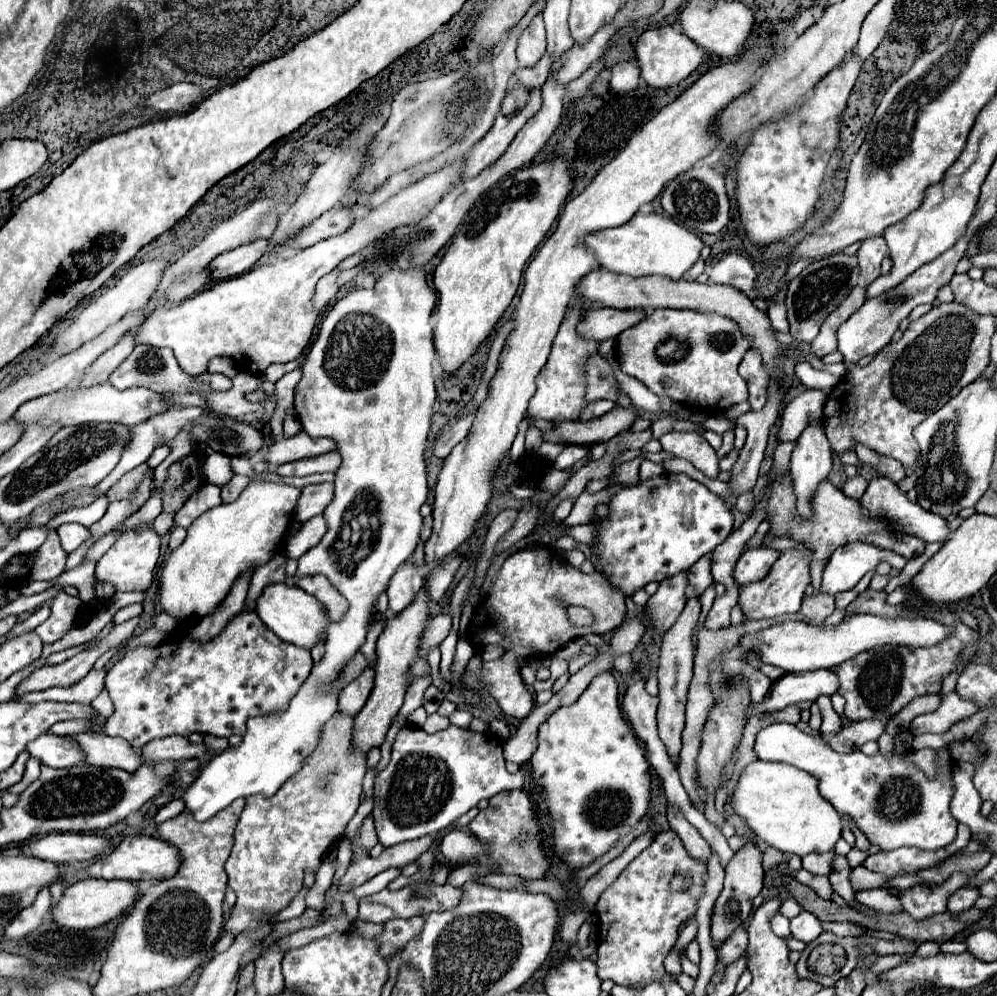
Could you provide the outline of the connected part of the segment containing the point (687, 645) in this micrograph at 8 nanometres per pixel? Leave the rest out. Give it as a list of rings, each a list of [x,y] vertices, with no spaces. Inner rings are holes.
[[[689,599],[685,611],[675,621],[675,625],[663,635],[661,643],[661,657],[659,657],[659,711],[657,711],[657,725],[659,737],[663,739],[669,755],[679,755],[681,751],[681,731],[685,727],[685,703],[687,703],[687,689],[693,677],[693,645],[691,645],[691,631],[697,625],[701,613],[699,599]]]

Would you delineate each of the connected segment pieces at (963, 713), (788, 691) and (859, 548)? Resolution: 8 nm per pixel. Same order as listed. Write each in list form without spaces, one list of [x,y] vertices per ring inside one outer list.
[[[955,689],[947,695],[943,695],[941,705],[937,711],[927,713],[927,715],[919,715],[913,719],[909,731],[913,735],[921,735],[921,733],[945,733],[949,731],[951,725],[955,725],[961,719],[967,719],[971,715],[977,713],[977,705],[975,701],[963,699]]]
[[[817,669],[805,673],[789,673],[773,683],[767,699],[753,705],[753,709],[767,713],[779,711],[799,701],[815,701],[821,695],[833,695],[839,689],[839,677],[831,669]]]
[[[861,541],[847,543],[835,549],[835,553],[831,555],[823,571],[821,591],[837,595],[841,591],[853,589],[865,573],[875,571],[875,567],[883,561],[887,561],[893,569],[903,569],[907,563],[905,557],[895,555],[893,551],[881,549],[873,543],[861,543]]]

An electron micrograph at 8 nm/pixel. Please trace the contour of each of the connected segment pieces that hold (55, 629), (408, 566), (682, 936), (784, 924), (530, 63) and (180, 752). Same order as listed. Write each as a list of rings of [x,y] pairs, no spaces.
[[[59,591],[51,603],[51,617],[39,627],[35,627],[35,633],[41,637],[43,643],[59,641],[75,625],[79,609],[81,609],[79,597],[71,597],[65,591]]]
[[[407,561],[405,565],[401,565],[399,571],[391,577],[389,589],[387,589],[391,615],[401,613],[415,599],[415,595],[423,587],[423,583],[425,583],[425,579],[423,579],[421,571],[413,563]]]
[[[691,921],[691,923],[679,933],[679,939],[677,939],[677,943],[675,943],[673,949],[681,949],[681,951],[685,951],[685,947],[689,945],[691,939],[695,939],[695,935],[697,935],[697,923]]]
[[[777,911],[777,913],[771,917],[771,929],[773,929],[773,933],[779,935],[779,937],[789,937],[789,919]]]
[[[535,15],[529,27],[519,37],[519,45],[517,45],[519,67],[535,67],[539,59],[545,55],[545,47],[547,47],[547,41],[545,41],[543,17]]]
[[[171,735],[163,739],[155,739],[147,743],[143,749],[143,759],[173,759],[173,761],[185,761],[185,759],[195,759],[203,751],[207,751],[205,743],[191,743],[189,737],[183,735]]]

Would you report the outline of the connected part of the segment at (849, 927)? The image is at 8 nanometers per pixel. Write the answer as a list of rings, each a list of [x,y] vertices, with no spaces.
[[[823,923],[823,929],[833,933],[833,935],[837,935],[837,937],[847,937],[847,935],[859,937],[859,935],[865,935],[863,929],[859,929],[853,923]]]

